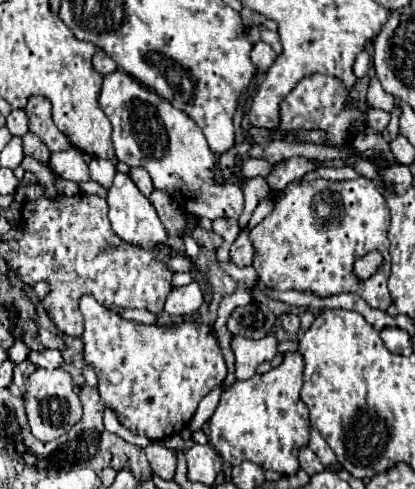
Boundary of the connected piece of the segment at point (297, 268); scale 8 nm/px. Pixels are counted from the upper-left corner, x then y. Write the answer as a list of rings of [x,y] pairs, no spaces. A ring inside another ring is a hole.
[[[357,178],[357,180],[309,180],[309,182],[291,182],[283,190],[283,196],[277,198],[273,210],[269,216],[261,220],[251,232],[251,244],[255,246],[255,260],[253,268],[259,274],[259,280],[265,286],[271,286],[275,290],[311,290],[317,296],[333,296],[341,292],[353,292],[359,294],[371,308],[387,310],[391,306],[391,294],[387,290],[387,280],[391,272],[391,256],[389,256],[389,208],[381,192],[375,188],[375,184],[369,178]],[[379,250],[385,258],[383,268],[369,278],[369,282],[357,282],[353,274],[353,262],[361,258],[363,254]]]

